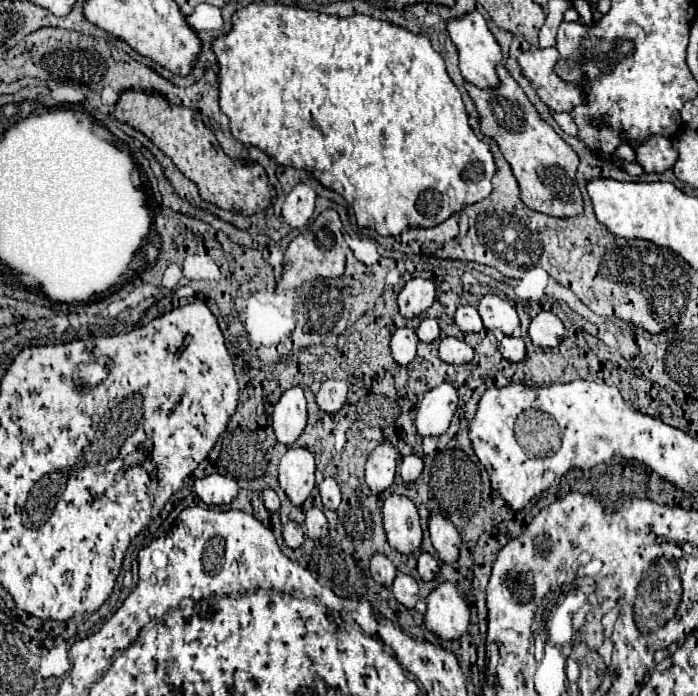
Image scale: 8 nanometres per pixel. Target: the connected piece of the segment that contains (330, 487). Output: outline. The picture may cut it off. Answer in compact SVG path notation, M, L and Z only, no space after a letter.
M326 477L318 489L320 489L320 497L322 497L324 507L330 511L336 511L340 507L340 485L338 485L338 481L334 481L332 477Z

